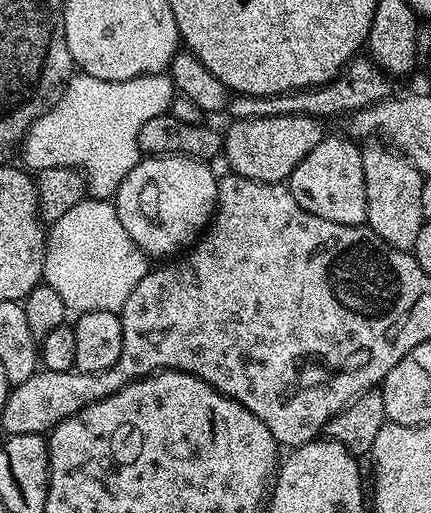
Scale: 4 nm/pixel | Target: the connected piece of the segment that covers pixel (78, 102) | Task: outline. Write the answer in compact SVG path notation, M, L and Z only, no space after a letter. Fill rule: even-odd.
M159 71L153 75L139 75L130 81L98 81L83 73L73 74L62 97L28 130L22 144L22 160L25 168L33 172L55 167L75 167L84 177L86 191L91 198L111 200L122 181L140 163L142 152L138 145L138 129L150 121L150 117L169 114L174 96L171 74Z

